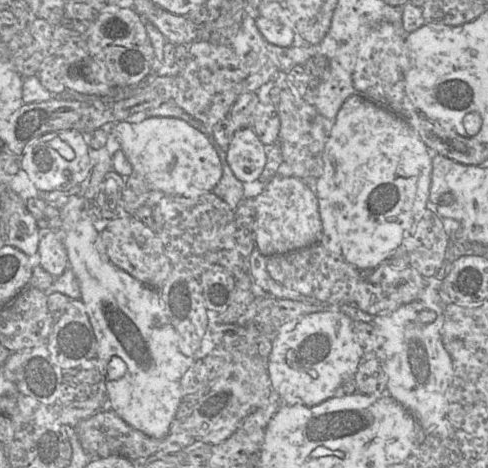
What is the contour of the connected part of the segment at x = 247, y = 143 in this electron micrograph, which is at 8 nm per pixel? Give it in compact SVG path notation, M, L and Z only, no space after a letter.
M253 128L238 129L225 151L227 162L241 182L254 182L262 174L267 160L266 147Z

